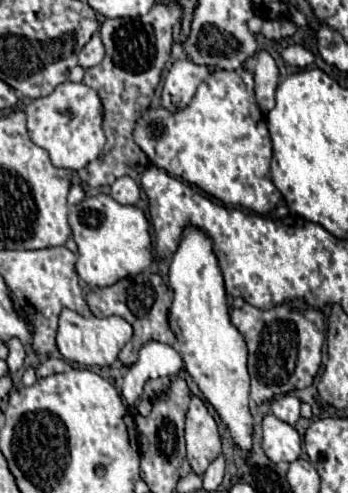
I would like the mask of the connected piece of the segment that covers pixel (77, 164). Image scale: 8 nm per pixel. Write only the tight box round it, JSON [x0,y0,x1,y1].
[27,82,105,170]

